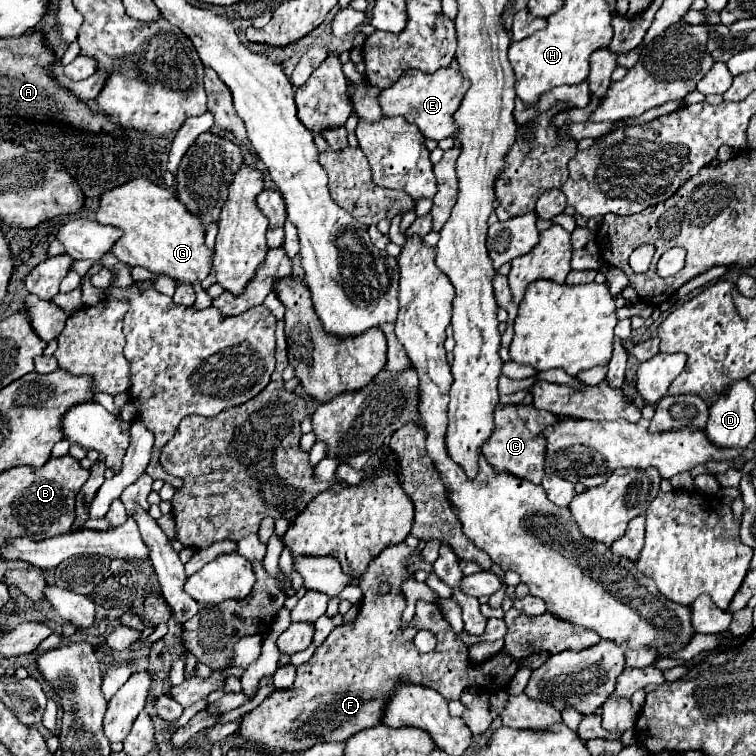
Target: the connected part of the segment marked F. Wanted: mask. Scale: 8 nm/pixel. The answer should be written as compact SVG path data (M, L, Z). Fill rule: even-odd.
M401 542L397 546L389 546L369 562L369 568L359 576L363 604L357 620L353 624L337 626L317 648L311 660L297 666L293 688L275 690L253 712L243 716L239 734L245 740L277 752L303 752L317 742L345 742L353 734L381 724L383 704L395 688L395 676L399 674L407 674L411 684L423 684L437 690L445 700L459 700L465 688L475 686L489 692L501 690L521 666L539 668L545 662L549 654L531 654L521 662L499 652L491 656L489 662L473 666L465 652L465 644L441 616L439 606L423 600L417 602L417 614L409 626L401 628L401 614L406 604L401 584L414 575L406 569L413 554L417 554L417 550ZM382 581L397 583L397 592L382 594L379 591ZM419 630L431 630L437 636L437 648L431 654L421 654L413 646L413 638Z

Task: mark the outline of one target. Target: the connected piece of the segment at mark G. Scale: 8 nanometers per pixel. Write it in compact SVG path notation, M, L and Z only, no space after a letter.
M145 178L103 192L97 222L117 226L125 232L111 252L129 266L143 266L153 274L163 274L183 284L201 282L211 272L213 252L205 246L203 222L195 214L189 214L175 192Z

